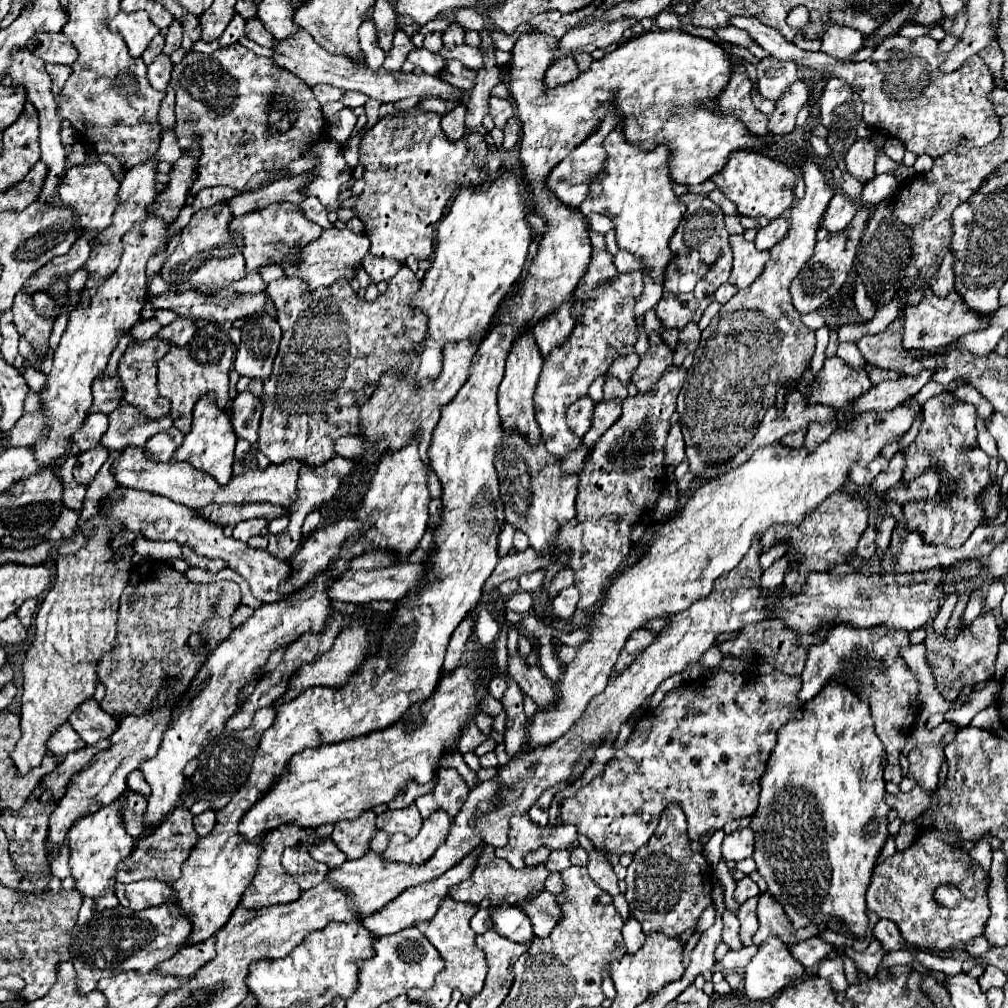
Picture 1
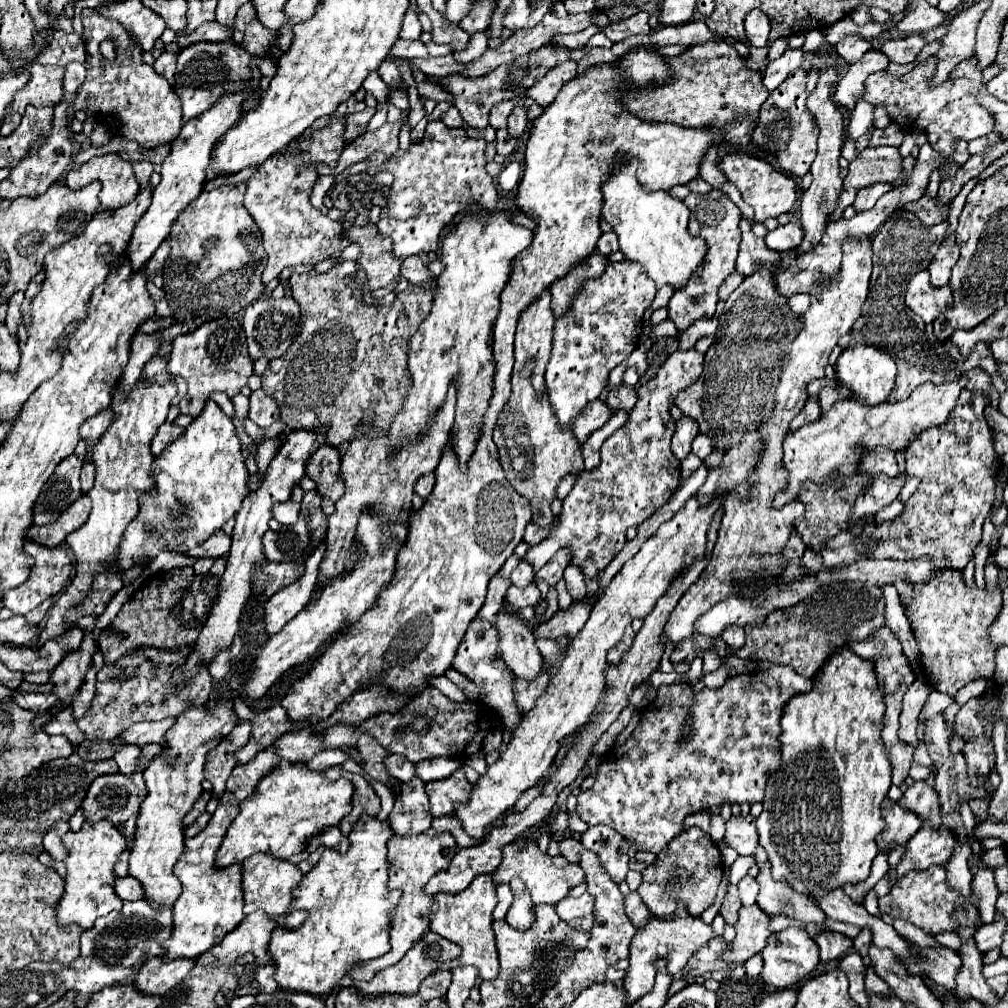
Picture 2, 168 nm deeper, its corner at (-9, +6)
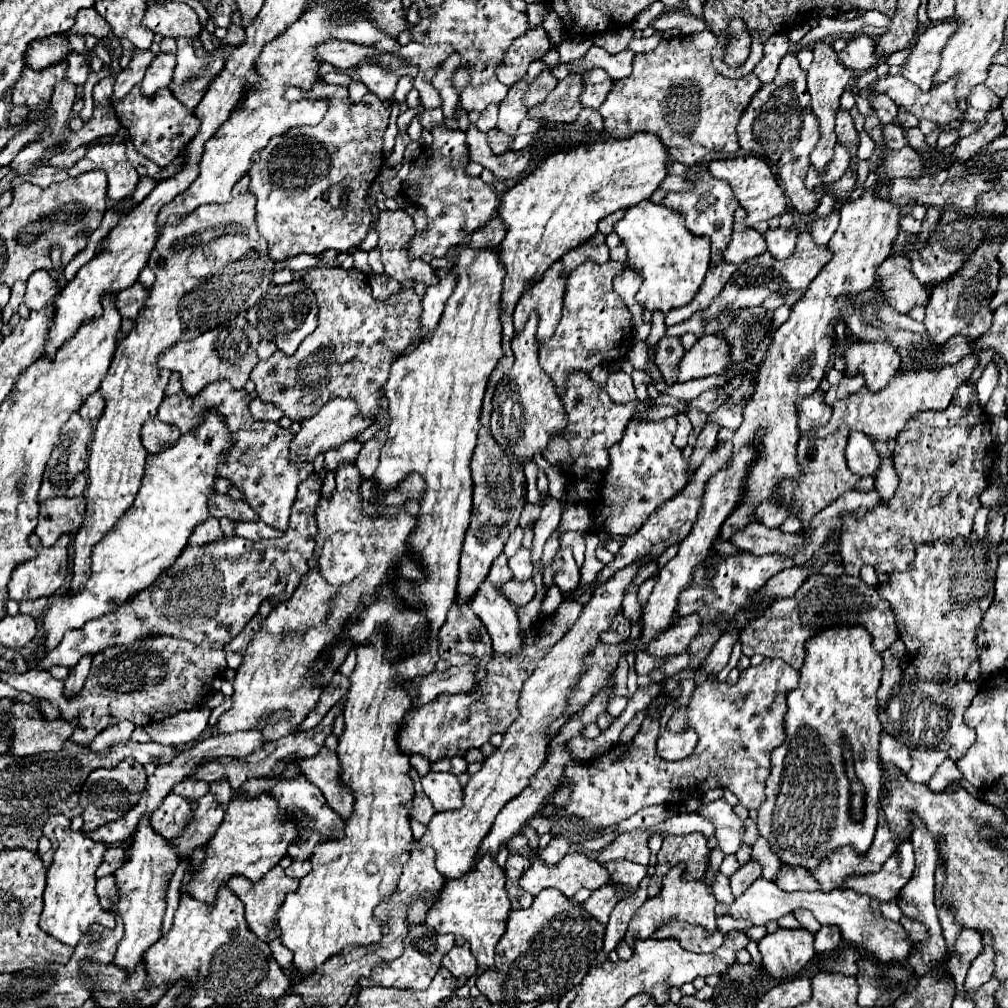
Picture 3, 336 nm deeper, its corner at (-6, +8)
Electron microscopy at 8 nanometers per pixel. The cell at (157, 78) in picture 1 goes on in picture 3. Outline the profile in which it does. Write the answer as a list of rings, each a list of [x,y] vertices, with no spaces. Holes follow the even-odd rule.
[[[158,53],[156,59],[146,69],[146,75],[140,83],[142,95],[152,95],[154,91],[168,87],[172,79],[172,71],[176,65],[176,57],[172,53]]]

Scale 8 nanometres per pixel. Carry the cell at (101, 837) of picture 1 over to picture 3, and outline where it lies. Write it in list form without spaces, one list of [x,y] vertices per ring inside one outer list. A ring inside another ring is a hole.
[[[58,831],[58,849],[54,853],[54,861],[48,869],[48,883],[44,889],[44,911],[40,915],[40,927],[54,939],[64,945],[76,947],[80,939],[88,933],[90,925],[100,923],[108,929],[114,929],[114,915],[104,911],[98,903],[94,885],[94,871],[102,863],[102,855],[108,849],[106,843],[96,843],[82,835],[82,831]]]

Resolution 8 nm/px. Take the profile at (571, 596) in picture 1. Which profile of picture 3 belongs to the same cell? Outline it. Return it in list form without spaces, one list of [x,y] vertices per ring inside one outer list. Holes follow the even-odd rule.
[[[560,547],[558,549],[558,555],[562,555],[562,571],[556,571],[554,575],[554,583],[558,585],[558,589],[562,593],[570,593],[578,587],[580,583],[580,569],[578,565],[574,563],[574,557],[572,557],[572,551],[570,549],[564,549]]]

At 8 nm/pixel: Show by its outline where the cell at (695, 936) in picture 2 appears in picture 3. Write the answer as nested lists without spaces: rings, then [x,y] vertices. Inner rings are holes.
[[[678,863],[662,879],[662,891],[654,899],[648,897],[646,903],[634,913],[634,917],[628,923],[624,941],[630,947],[634,947],[636,939],[648,939],[648,937],[652,937],[652,933],[658,927],[670,923],[670,921],[688,921],[688,923],[694,923],[694,925],[702,925],[702,927],[706,927],[706,931],[712,933],[716,929],[714,907],[716,907],[716,899],[714,899],[712,891],[708,889],[706,881],[702,881],[702,879],[698,879],[698,881],[682,879],[682,863]]]

